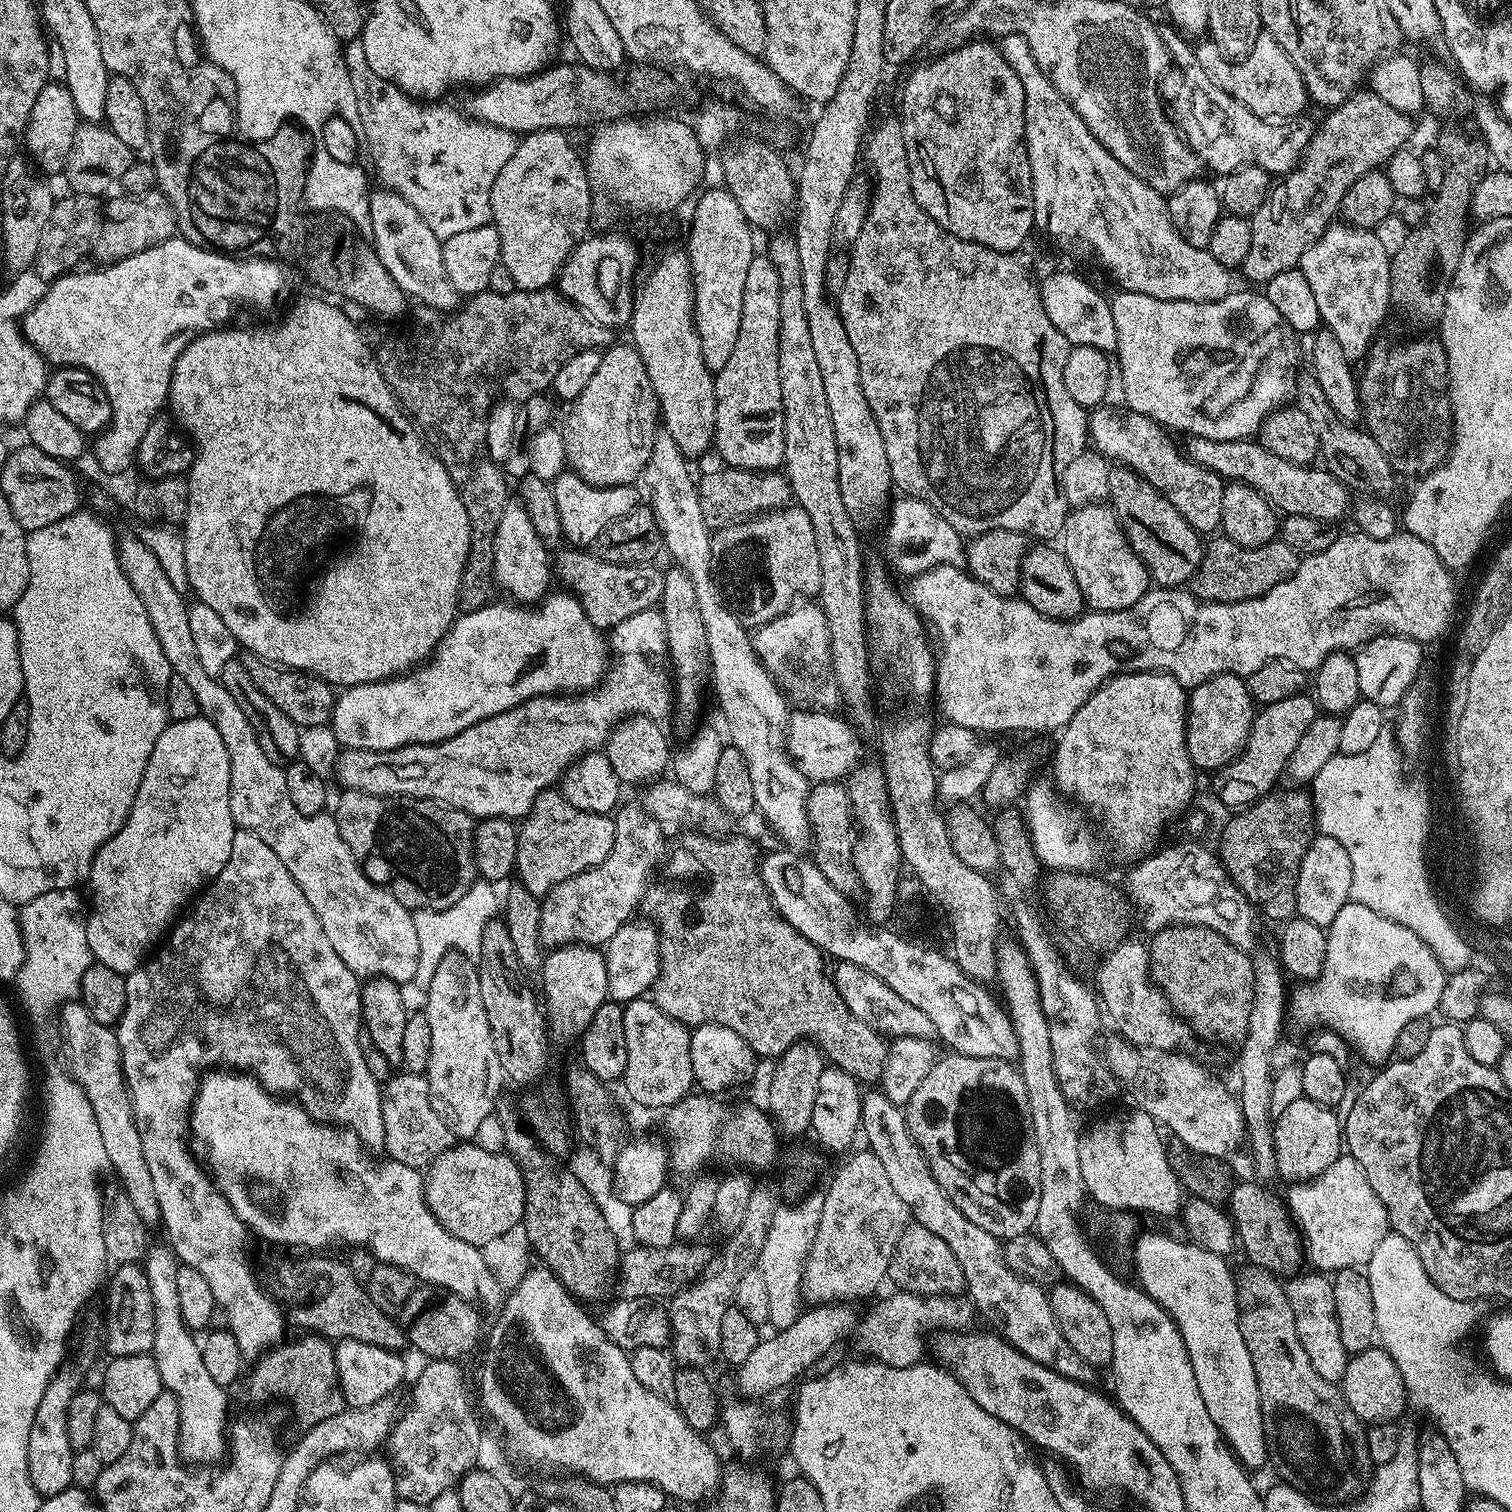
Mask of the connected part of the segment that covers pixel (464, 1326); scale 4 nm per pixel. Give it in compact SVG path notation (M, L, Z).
M417 1290L412 1293L406 1305L407 1311L416 1312L412 1316L412 1321L406 1324L406 1340L409 1345L413 1344L418 1351L428 1360L455 1360L463 1361L463 1356L468 1356L476 1347L481 1347L482 1332L480 1336L480 1315L481 1309L475 1303L463 1300L451 1294L440 1294L437 1300L432 1300L424 1308L423 1291Z

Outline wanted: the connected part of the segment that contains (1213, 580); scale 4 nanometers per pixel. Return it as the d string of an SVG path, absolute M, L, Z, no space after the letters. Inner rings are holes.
M1279 538L1257 548L1244 548L1240 544L1235 544L1230 539L1219 539L1209 539L1207 541L1204 557L1194 577L1194 585L1196 584L1196 588L1194 587L1195 595L1213 604L1233 604L1239 600L1249 600L1255 596L1266 594L1274 586L1278 586L1278 582L1282 582L1294 575L1302 559L1300 553L1295 552L1290 546L1286 546L1284 541Z

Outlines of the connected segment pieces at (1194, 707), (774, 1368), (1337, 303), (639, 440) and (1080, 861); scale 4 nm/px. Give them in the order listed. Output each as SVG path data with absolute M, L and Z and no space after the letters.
M1219 672L1217 676L1209 676L1201 684L1195 685L1191 689L1188 698L1188 712L1184 721L1186 750L1192 759L1193 768L1197 770L1203 770L1203 768L1215 770L1224 764L1230 763L1244 749L1244 743L1247 742L1250 734L1253 715L1254 701L1245 677L1235 676L1233 672Z
M848 1302L812 1306L801 1311L789 1328L773 1331L773 1336L765 1335L754 1354L750 1354L750 1358L738 1366L740 1388L744 1391L741 1393L748 1398L761 1398L767 1392L776 1392L787 1384L795 1385L805 1375L803 1372L807 1368L814 1367L835 1344L842 1343L847 1336L851 1337L855 1333L858 1314L856 1316L852 1308L855 1307Z
M1333 222L1329 224L1319 240L1315 240L1306 250L1306 254L1300 257L1298 265L1300 272L1306 274L1306 282L1310 282L1310 291L1318 302L1318 314L1323 325L1342 342L1342 350L1346 350L1346 358L1353 362L1360 362L1368 355L1372 341L1376 339L1380 328L1384 324L1384 318L1388 314L1388 308L1392 304L1390 294L1390 253L1382 242L1378 242L1375 231L1367 228L1355 228L1347 222Z
M630 342L613 343L601 355L598 371L586 390L571 401L569 408L568 421L562 424L567 467L586 482L603 488L635 485L644 475L652 450L653 437L644 429L644 419L654 412L650 378L636 347Z
M1033 779L1023 793L1023 800L1024 822L1028 825L1028 833L1036 857L1045 869L1053 868L1051 871L1056 874L1062 872L1092 874L1097 871L1096 867L1100 864L1100 840L1092 833L1091 826L1084 821L1085 813L1079 807L1069 803L1051 779Z

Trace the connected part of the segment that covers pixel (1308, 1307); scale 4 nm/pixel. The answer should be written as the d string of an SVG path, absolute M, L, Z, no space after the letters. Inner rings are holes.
M1308 1270L1305 1276L1296 1276L1287 1281L1290 1306L1294 1310L1294 1318L1298 1326L1298 1334L1306 1354L1310 1354L1310 1362L1322 1378L1336 1382L1343 1377L1348 1366L1350 1353L1344 1345L1344 1334L1340 1330L1340 1318L1336 1314L1335 1283L1327 1275L1316 1270Z

